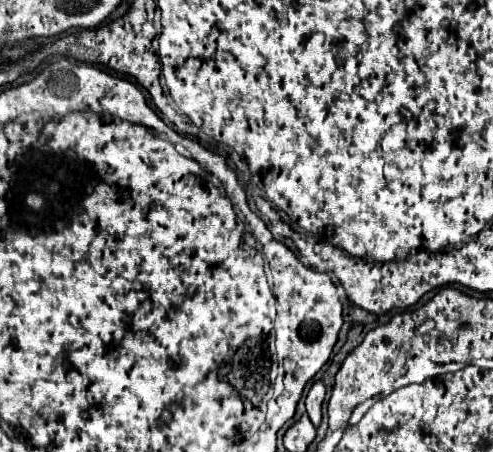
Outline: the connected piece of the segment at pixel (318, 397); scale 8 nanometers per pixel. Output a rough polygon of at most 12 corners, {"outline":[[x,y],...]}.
{"outline":[[325,384],[311,386],[305,398],[307,414],[319,426]]}

